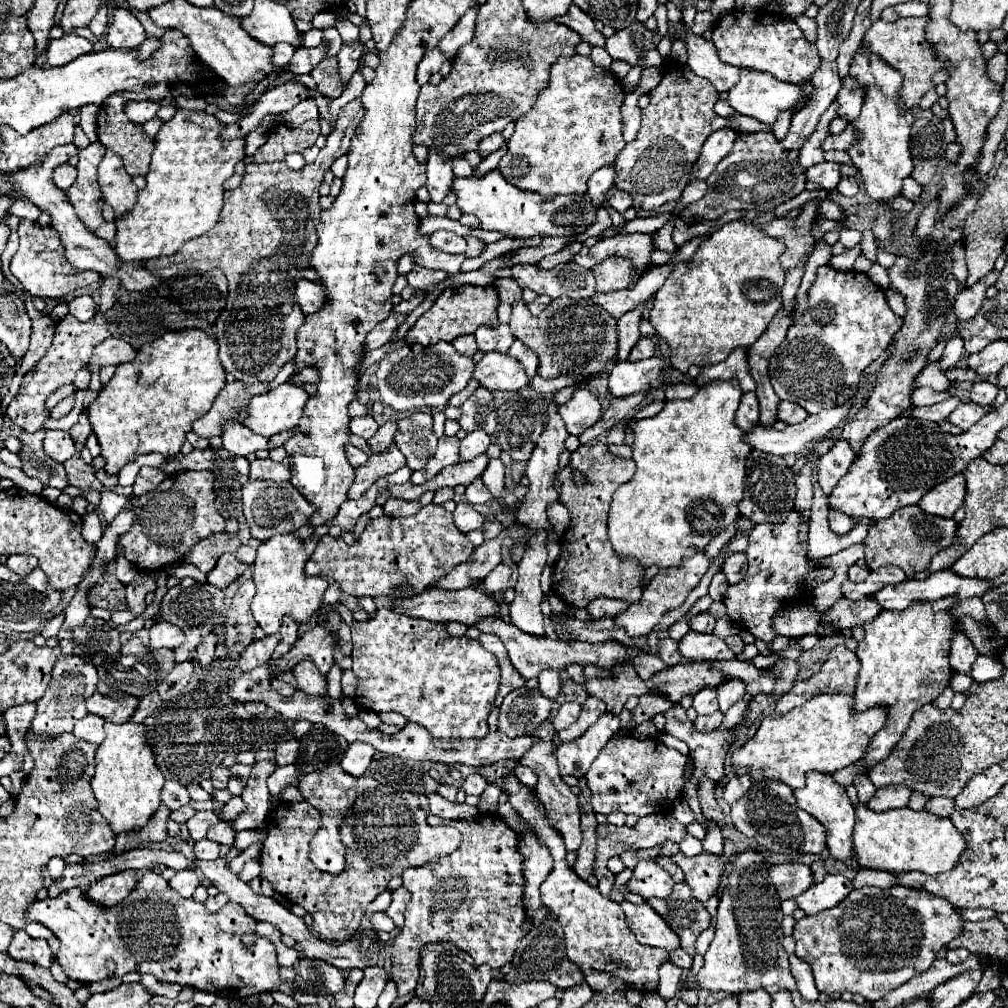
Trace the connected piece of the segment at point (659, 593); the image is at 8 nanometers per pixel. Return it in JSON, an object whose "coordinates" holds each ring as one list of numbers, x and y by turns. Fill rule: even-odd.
{"coordinates":[[698,551,698,553,692,555,690,559,682,561,682,565,678,565,678,567,674,567,674,569,662,569,662,571,658,571,658,575,656,575,656,577,648,583,648,587,644,589,642,599,636,601,636,603,632,603,630,609,626,609,626,613,620,613,620,615,616,617,618,625,622,625,622,627,628,631,630,637,648,635,648,633,654,629,654,625,664,617,666,611,676,609,676,607,680,607,680,605,686,601,688,593,700,583,700,579,702,579,704,573,708,571,710,563,712,563,712,559,708,559,704,551]]}

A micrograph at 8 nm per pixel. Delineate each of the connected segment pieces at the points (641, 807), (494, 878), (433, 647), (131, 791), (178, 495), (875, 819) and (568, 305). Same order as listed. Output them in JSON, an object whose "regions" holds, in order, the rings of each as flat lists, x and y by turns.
{"regions":[[[636,735,628,737,612,737,612,741,600,751,596,761,586,773,588,787,592,791,592,809,596,813,632,813,636,817,656,815,656,813,668,813,672,803,682,797,684,789,684,769,686,769,686,757,678,753,676,749,666,747,660,739,640,739]],[[428,815,430,825,452,825,462,833,462,843,456,853,450,853,442,859,430,861,422,867,406,869,402,873,404,887,410,891,412,899,404,911,404,927,400,935,394,939,392,947,392,979,398,985,398,995,406,995,414,991,418,983,418,965,420,965,420,949,426,943,434,941,448,941,468,953,476,965,490,965,500,969,502,965,514,959,516,947,524,937,522,923,526,919,522,895,524,895,524,875,522,875,522,861,524,857,518,853,518,835,502,821,498,815,476,815,474,819,460,819,450,821,436,815]],[[404,587,402,591,390,595,378,595,374,597,376,613,370,615,368,621,362,623,354,621,352,625,354,649,350,655,354,661,352,669,358,679,354,703,366,711,402,713,408,721,426,727,428,733,434,737,486,737,488,733,486,719,490,715,500,685,498,659,474,639,448,635,446,623,434,623,434,621,394,613,390,605,394,605,396,599,408,599,414,595,418,593]],[[106,723,106,739,96,751,96,773,92,791,98,801,98,813,108,821,114,835,130,833,146,827,160,805,164,775,156,767,150,745,146,745,146,727,136,723]],[[184,471,162,481,154,491,138,497,138,513,130,533,120,537,124,557,140,571,160,571,184,559,188,549,208,535,224,531,224,517,216,511,212,471]],[[858,805,852,843,860,869,886,871,892,875,902,875,908,871,920,871,926,875,946,873,958,865,966,849,964,837,948,817,912,811,910,807,874,813,866,805]],[[562,297,558,301,552,301,538,317,532,317,528,307,520,301,518,305,512,307,510,329,516,339,520,339,538,353,540,359,538,375,544,379,560,375,570,377,582,375,582,381,588,381,594,375,600,375,610,361,616,361,618,355,616,319,608,315,592,299,570,301]]]}

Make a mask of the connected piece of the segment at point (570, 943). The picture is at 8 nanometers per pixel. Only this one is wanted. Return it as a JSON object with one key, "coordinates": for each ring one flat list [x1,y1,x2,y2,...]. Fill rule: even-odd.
{"coordinates":[[506,773,506,793,510,793,510,803,514,809,522,813,522,817,534,827,538,839,550,849,554,859,554,869,548,879,542,883,542,903,550,911,552,917,558,919,564,931,564,947,566,957,574,965,578,965,584,973,584,981,592,989,592,993,616,993,634,989,642,995,658,989,658,969,664,961,668,961,668,953,664,949,650,949,636,941,636,937,626,929,626,919,622,917,622,907,598,891,598,887,590,887,584,879,580,879,566,863,566,847,562,845,562,837,558,837,556,829,550,829,546,821,546,811,538,797,526,789,512,773]]}

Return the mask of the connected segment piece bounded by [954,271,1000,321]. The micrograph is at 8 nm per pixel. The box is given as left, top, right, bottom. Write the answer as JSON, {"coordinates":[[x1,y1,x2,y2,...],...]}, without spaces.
{"coordinates":[[992,271,986,277,982,277,978,283,962,289,956,295,956,299,954,299,954,313,956,313,958,321,966,321,968,317,974,317,978,313,978,309,980,309,980,305,984,301,986,289,996,283,998,275,1000,275,998,271]]}

